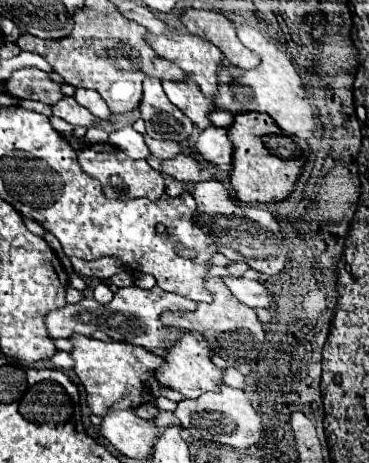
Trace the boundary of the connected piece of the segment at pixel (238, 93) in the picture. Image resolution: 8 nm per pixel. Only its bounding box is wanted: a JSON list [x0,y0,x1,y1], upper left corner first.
[214,23,316,139]

